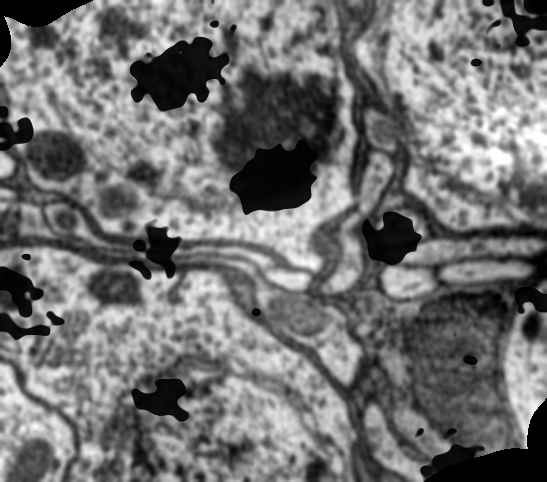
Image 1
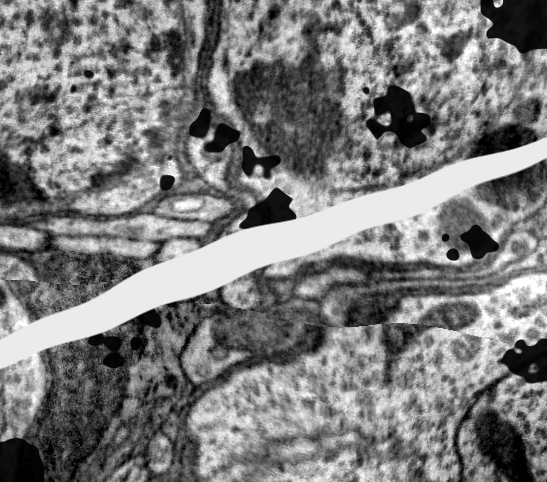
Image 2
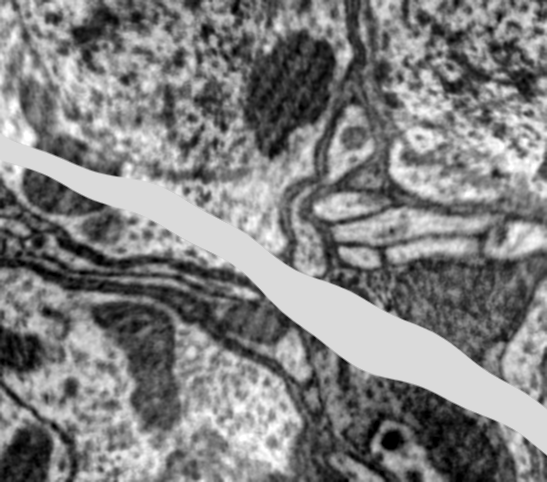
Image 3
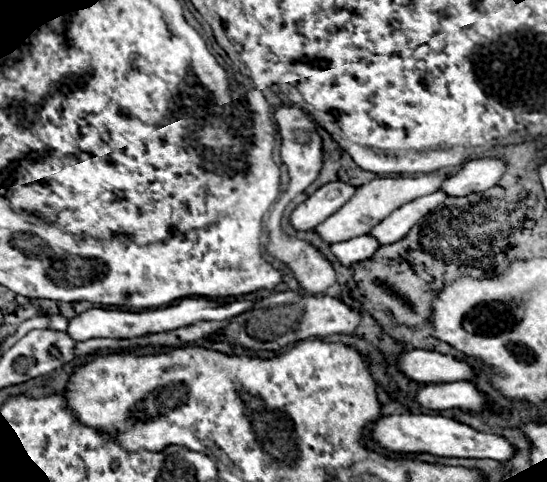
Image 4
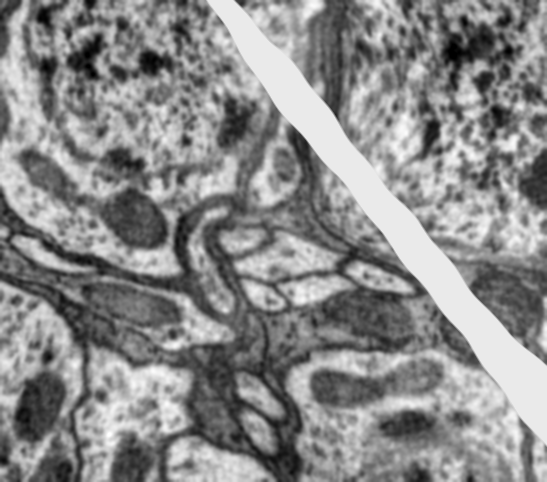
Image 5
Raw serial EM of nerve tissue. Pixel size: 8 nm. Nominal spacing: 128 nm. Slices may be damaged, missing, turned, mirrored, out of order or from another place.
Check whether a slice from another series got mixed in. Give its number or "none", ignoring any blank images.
none

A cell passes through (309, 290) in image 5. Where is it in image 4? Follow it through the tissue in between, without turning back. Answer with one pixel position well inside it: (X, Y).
(391, 230)

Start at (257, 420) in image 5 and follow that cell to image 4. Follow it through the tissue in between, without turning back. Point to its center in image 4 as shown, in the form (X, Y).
(434, 396)

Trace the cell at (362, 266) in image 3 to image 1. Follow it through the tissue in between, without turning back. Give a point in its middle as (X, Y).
(397, 283)

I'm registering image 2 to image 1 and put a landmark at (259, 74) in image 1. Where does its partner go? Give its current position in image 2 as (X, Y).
(298, 59)

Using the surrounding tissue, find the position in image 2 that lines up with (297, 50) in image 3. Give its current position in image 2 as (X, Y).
(282, 67)

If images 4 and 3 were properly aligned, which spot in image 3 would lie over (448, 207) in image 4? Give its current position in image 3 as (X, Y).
(437, 265)

